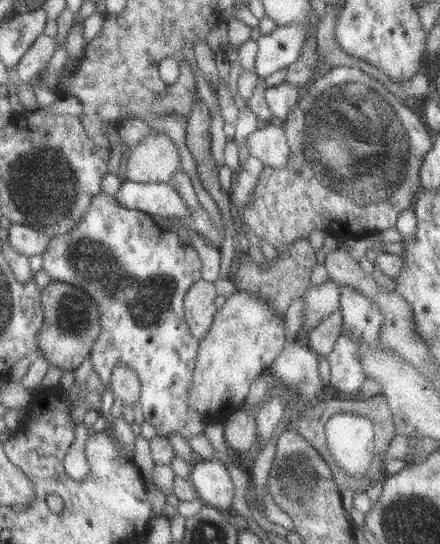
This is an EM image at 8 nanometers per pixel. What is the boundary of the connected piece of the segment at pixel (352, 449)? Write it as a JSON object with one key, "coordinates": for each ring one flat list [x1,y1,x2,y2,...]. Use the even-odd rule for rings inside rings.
{"coordinates":[[351,413,334,414,325,423,325,442,334,461,352,479,361,478,375,450,372,422]]}

